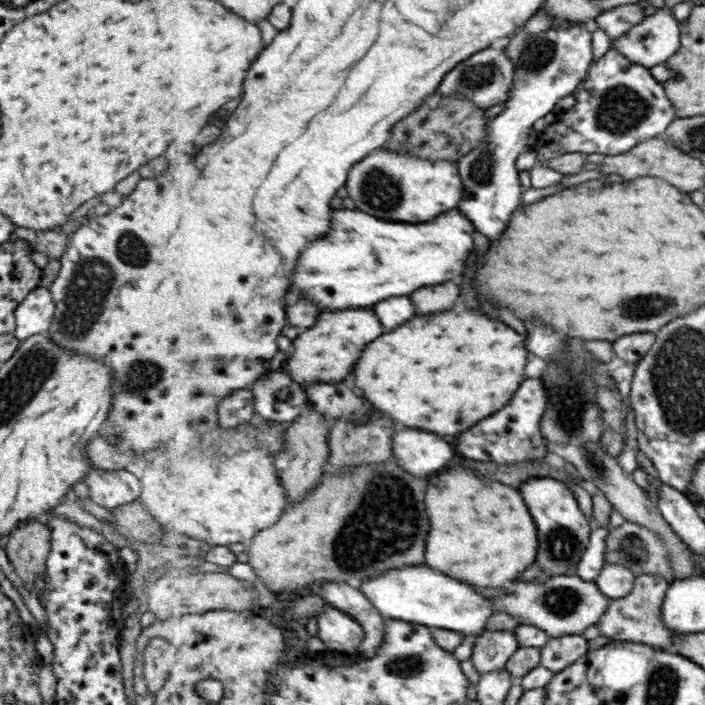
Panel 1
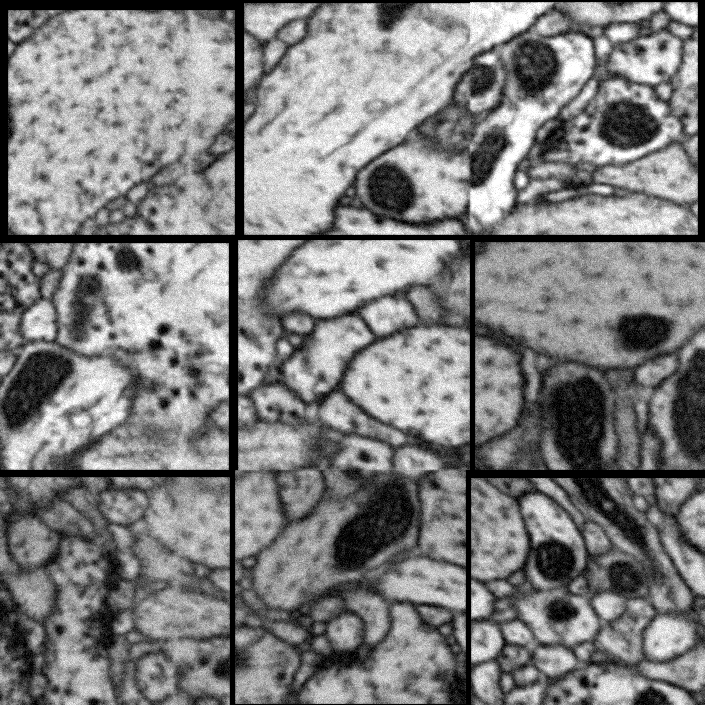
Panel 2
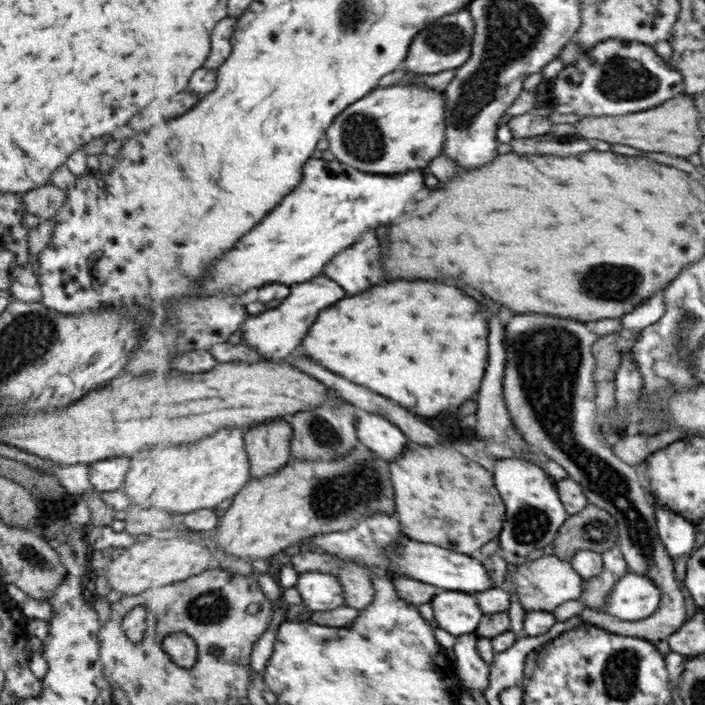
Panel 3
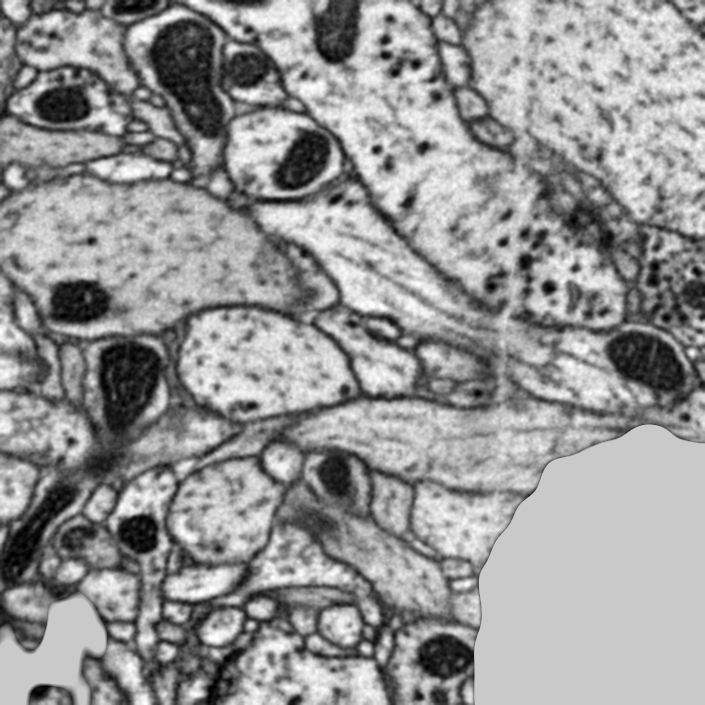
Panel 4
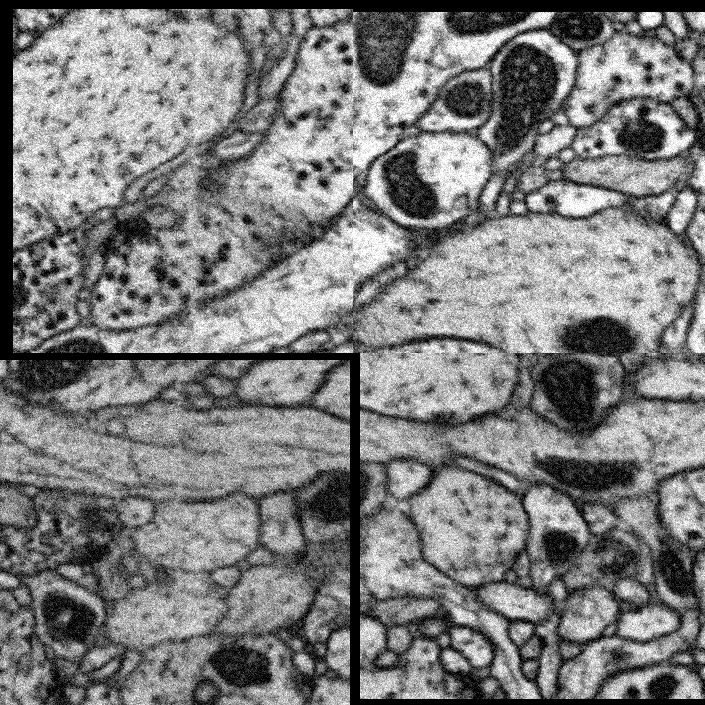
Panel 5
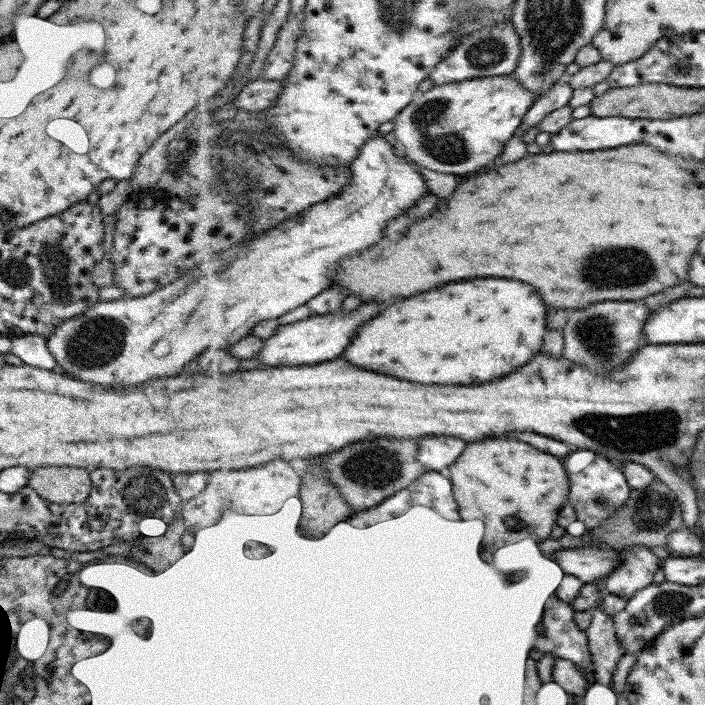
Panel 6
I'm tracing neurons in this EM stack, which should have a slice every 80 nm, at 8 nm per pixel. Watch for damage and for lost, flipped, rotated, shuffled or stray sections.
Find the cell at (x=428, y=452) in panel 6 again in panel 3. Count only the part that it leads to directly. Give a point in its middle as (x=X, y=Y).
(x=384, y=438)

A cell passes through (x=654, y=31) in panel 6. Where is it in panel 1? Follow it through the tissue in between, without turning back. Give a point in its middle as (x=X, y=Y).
(x=659, y=37)

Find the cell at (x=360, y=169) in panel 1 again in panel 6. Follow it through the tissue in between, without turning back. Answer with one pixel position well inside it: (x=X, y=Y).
(x=459, y=128)

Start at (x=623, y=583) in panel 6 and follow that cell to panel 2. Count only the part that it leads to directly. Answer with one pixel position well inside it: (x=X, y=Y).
(x=563, y=618)

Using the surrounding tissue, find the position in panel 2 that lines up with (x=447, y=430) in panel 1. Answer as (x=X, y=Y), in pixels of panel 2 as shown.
(x=449, y=439)

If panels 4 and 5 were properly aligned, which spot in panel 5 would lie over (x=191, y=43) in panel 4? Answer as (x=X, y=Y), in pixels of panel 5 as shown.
(x=523, y=69)

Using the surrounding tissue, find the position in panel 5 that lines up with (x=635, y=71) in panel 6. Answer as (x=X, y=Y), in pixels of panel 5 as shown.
(x=599, y=139)

